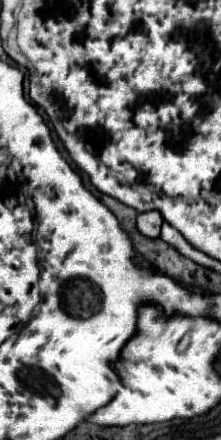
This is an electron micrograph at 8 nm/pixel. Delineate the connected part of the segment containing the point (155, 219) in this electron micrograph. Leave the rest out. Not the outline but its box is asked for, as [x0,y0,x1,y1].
[137,210,163,238]

